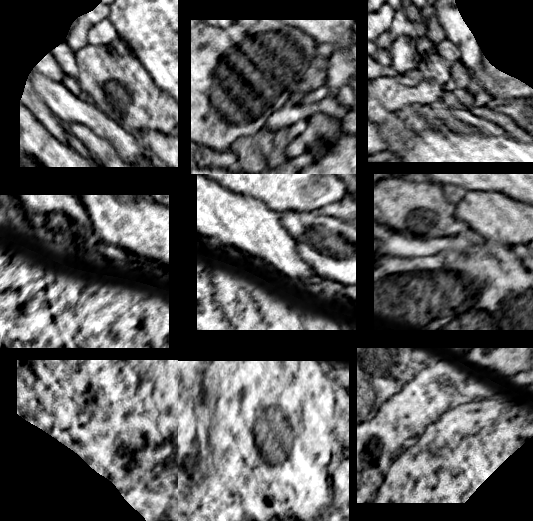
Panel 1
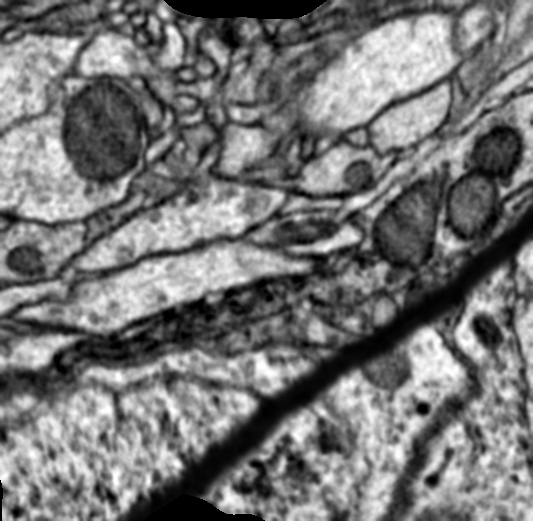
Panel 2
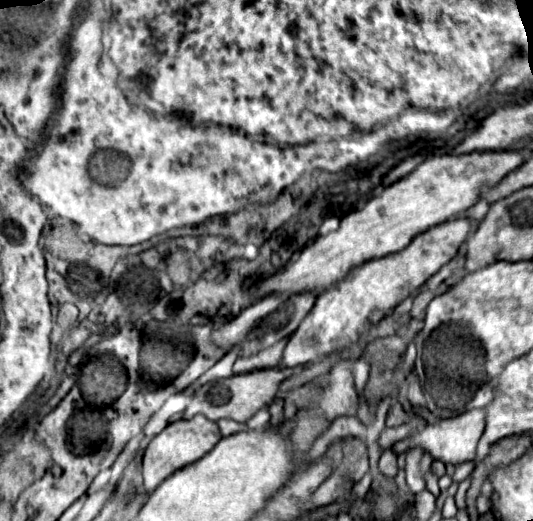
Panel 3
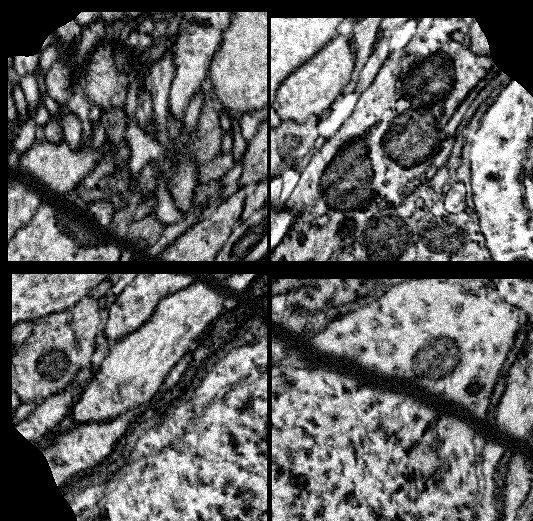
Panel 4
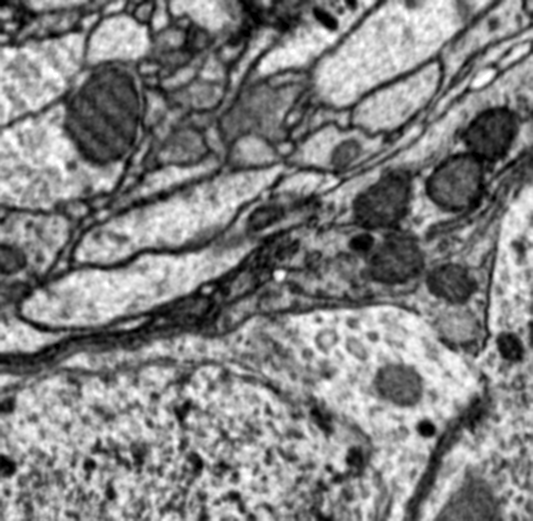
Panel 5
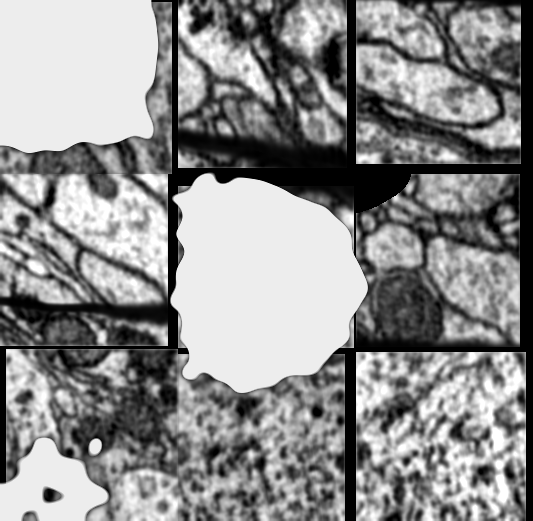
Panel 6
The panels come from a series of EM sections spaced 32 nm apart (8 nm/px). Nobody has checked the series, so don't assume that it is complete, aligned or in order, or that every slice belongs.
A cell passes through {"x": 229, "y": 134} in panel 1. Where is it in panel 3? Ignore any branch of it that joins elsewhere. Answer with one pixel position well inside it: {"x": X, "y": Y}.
{"x": 491, "y": 317}

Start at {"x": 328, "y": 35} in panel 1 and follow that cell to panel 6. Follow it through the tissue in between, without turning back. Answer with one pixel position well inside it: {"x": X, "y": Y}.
{"x": 391, "y": 246}

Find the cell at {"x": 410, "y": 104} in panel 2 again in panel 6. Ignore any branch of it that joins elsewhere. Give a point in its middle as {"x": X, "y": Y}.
{"x": 129, "y": 297}

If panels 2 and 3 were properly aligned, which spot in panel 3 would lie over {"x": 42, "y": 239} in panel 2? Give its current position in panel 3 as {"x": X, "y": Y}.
{"x": 507, "y": 242}

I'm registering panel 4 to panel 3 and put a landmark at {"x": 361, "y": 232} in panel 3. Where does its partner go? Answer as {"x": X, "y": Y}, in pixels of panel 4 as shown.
{"x": 202, "y": 304}

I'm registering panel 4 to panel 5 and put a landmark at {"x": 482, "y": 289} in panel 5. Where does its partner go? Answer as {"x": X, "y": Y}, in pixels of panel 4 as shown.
{"x": 473, "y": 228}

